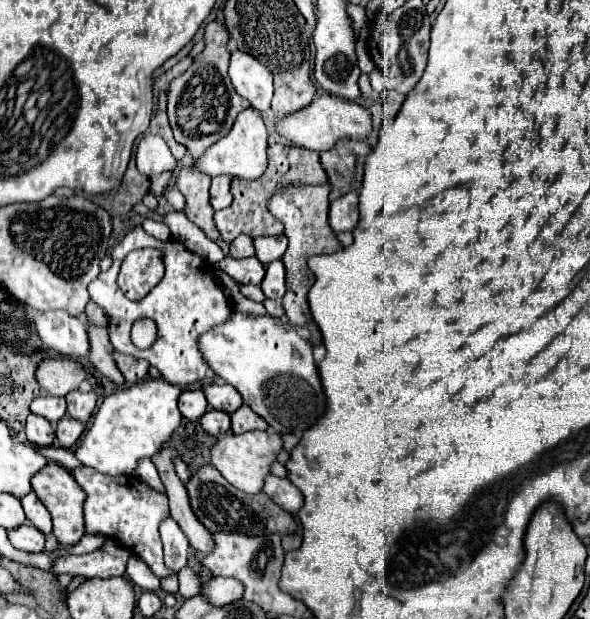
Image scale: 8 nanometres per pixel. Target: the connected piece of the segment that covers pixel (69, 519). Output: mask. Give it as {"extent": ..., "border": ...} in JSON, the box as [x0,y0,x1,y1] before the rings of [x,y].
{"extent":[32,462,86,544],"border":[[[48,462],[42,470],[38,470],[32,476],[32,490],[36,492],[36,496],[40,498],[40,502],[48,508],[48,512],[52,514],[52,522],[54,522],[54,536],[58,538],[60,544],[78,544],[80,538],[84,536],[84,514],[82,514],[82,504],[86,500],[86,492],[82,492],[82,486],[74,480],[74,476],[70,474],[70,470],[66,470],[64,466],[56,464],[56,462]]]}

